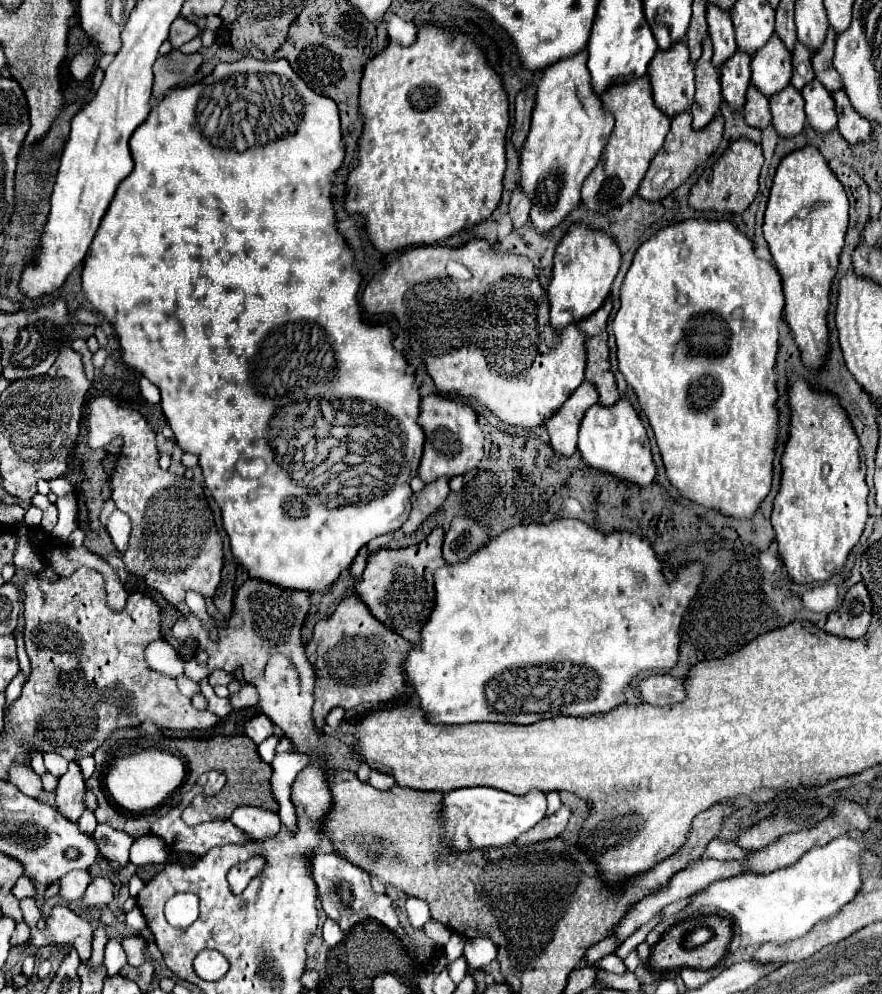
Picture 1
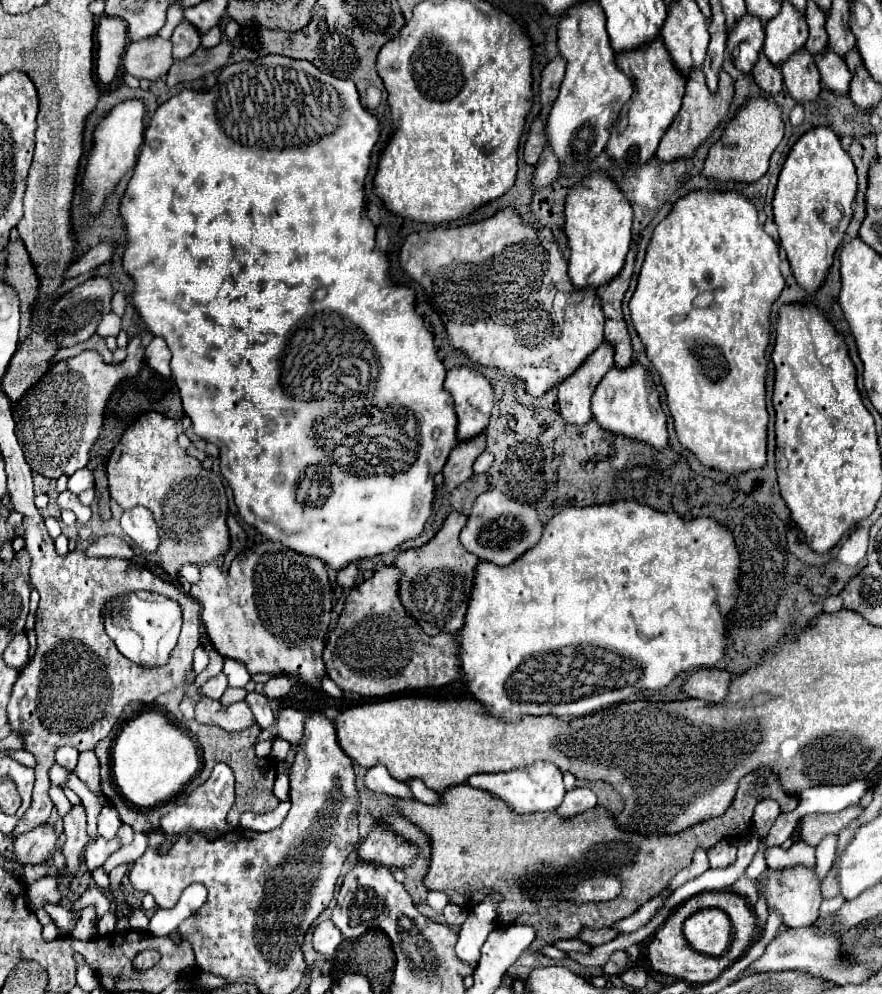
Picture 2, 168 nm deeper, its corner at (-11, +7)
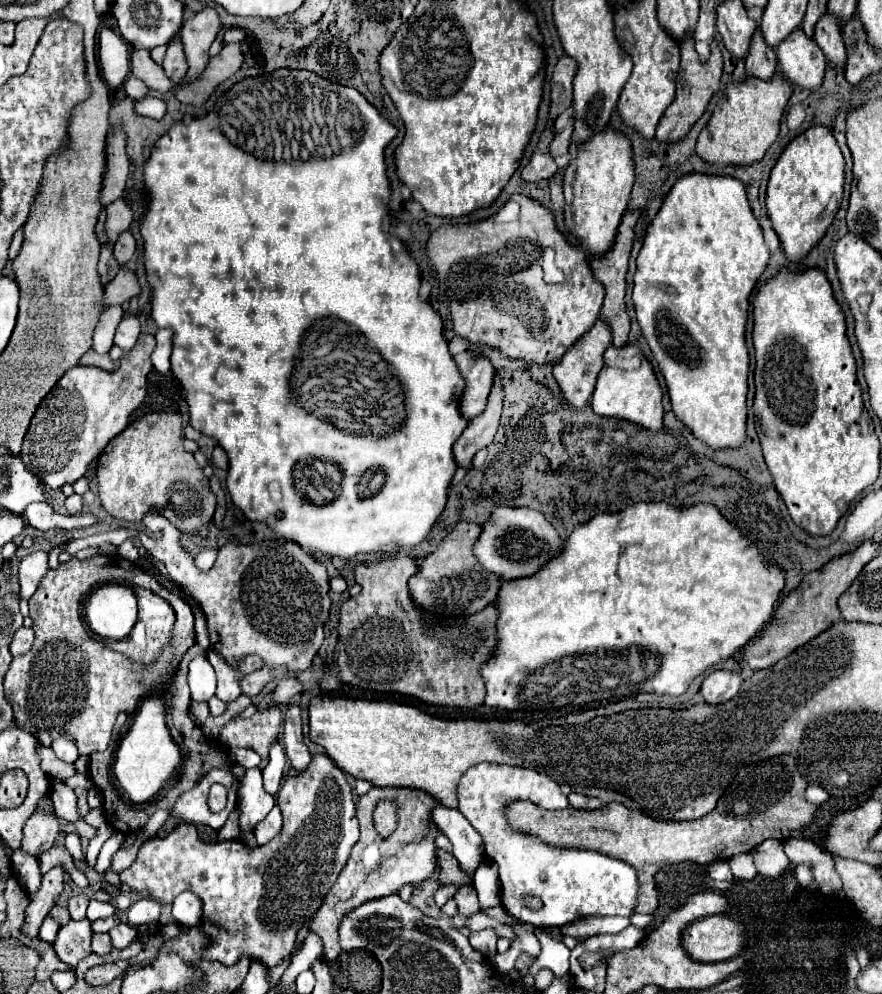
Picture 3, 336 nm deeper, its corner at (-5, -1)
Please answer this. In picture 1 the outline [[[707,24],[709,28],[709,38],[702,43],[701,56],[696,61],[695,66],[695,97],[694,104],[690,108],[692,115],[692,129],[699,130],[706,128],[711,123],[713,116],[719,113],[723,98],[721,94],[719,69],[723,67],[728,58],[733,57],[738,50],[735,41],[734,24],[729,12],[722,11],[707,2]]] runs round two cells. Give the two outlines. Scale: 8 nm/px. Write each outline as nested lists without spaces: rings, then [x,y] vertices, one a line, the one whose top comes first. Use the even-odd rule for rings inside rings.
[[[707,2],[707,24],[709,38],[713,44],[711,63],[716,70],[719,70],[728,58],[739,51],[735,41],[734,24],[729,12],[722,11],[709,2]]]
[[[710,38],[702,43],[701,56],[695,66],[695,97],[690,108],[692,129],[706,128],[713,116],[719,113],[723,98],[721,94],[720,73],[712,66],[713,44]]]

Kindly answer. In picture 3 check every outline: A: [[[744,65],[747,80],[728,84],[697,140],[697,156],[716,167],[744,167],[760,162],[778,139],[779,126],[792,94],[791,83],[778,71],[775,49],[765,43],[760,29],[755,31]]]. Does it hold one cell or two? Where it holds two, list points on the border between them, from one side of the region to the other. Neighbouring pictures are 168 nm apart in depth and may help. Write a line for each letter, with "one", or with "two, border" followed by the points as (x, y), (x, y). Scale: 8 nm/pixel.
A: two, border (778, 71), (768, 80), (752, 76), (748, 77)

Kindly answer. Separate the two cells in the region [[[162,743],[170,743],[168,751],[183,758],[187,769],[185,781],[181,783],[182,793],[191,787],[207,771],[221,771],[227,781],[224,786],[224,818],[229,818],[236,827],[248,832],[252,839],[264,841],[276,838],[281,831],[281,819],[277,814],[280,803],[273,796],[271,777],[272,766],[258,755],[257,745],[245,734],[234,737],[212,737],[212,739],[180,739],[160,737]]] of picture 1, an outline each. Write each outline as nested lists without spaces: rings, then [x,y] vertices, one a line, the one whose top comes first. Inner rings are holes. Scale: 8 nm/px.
[[[245,734],[234,735],[234,737],[212,737],[212,739],[180,739],[160,737],[162,743],[170,743],[168,751],[183,758],[187,769],[185,781],[181,783],[182,793],[190,790],[191,787],[207,771],[221,771],[227,781],[224,786],[224,818],[232,816],[236,807],[251,805],[271,809],[274,812],[280,810],[280,803],[273,796],[271,777],[272,766],[265,763],[258,755],[257,745]]]
[[[251,805],[236,807],[229,819],[236,827],[248,832],[254,840],[276,838],[281,831],[281,819],[277,812],[263,807]]]

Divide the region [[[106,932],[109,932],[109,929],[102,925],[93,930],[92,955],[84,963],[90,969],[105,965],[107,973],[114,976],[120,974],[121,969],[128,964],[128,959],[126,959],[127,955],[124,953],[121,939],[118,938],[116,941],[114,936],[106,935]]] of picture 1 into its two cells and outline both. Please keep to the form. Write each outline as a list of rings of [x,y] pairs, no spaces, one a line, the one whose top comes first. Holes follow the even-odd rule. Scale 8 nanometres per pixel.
[[[102,925],[93,930],[92,955],[90,959],[84,962],[90,969],[96,969],[96,967],[104,965],[106,942],[111,937],[110,934],[106,935],[106,932],[109,932],[109,929]]]
[[[111,936],[105,947],[104,965],[108,970],[107,973],[110,976],[120,974],[121,969],[128,964],[128,959],[126,958],[127,955],[124,953],[121,939],[118,938],[116,941],[114,936]]]

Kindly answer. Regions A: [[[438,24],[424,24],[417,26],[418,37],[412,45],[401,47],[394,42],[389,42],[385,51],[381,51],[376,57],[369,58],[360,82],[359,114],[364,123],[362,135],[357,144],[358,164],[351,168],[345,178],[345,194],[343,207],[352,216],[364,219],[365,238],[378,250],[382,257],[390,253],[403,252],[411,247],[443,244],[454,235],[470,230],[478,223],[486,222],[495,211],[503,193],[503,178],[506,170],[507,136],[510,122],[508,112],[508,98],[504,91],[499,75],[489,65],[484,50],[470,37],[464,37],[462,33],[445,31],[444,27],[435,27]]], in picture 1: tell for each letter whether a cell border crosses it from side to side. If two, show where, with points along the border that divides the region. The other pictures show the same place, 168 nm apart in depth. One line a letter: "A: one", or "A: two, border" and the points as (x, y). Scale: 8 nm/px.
A: one

